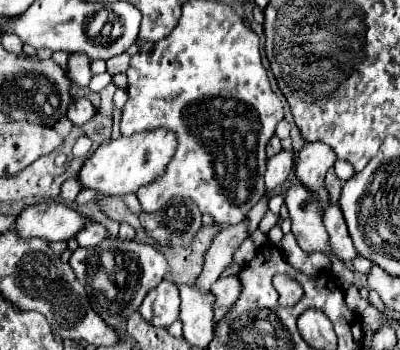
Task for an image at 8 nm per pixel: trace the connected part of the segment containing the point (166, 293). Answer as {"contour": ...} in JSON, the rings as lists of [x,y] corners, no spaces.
{"contour":[[[163,279],[145,295],[139,313],[155,327],[169,327],[179,317],[179,303],[181,299],[177,285],[169,279]]]}

